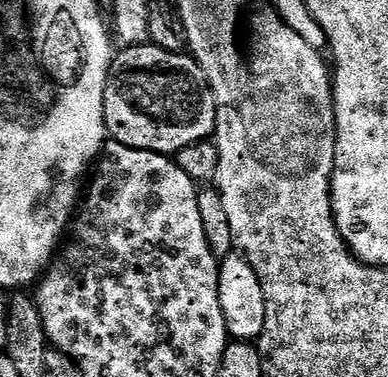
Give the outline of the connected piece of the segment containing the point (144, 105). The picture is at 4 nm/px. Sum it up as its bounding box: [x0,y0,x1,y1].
[104,43,218,155]

